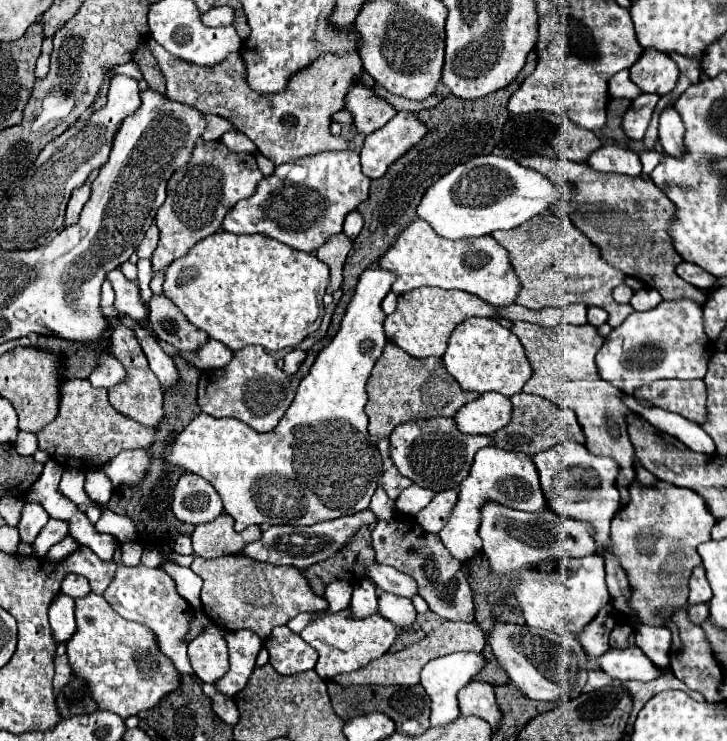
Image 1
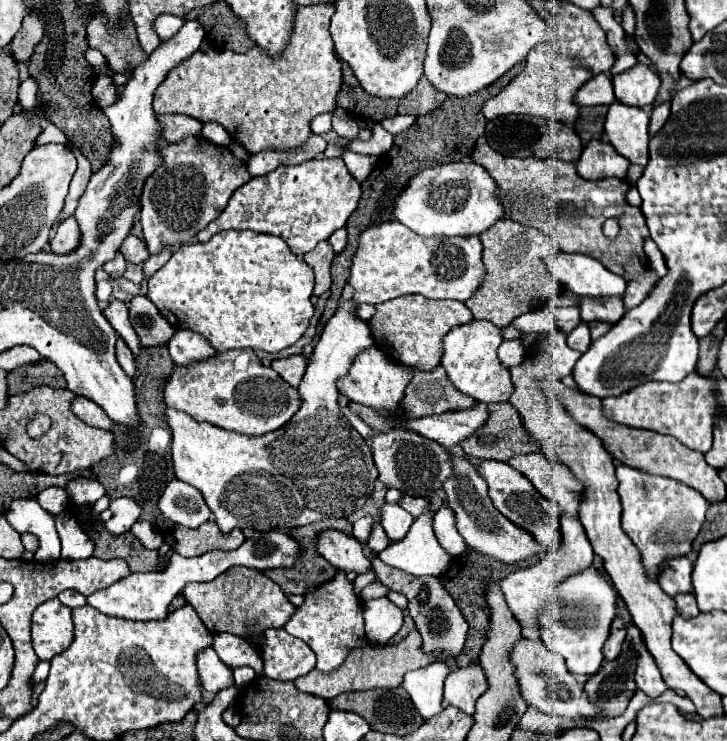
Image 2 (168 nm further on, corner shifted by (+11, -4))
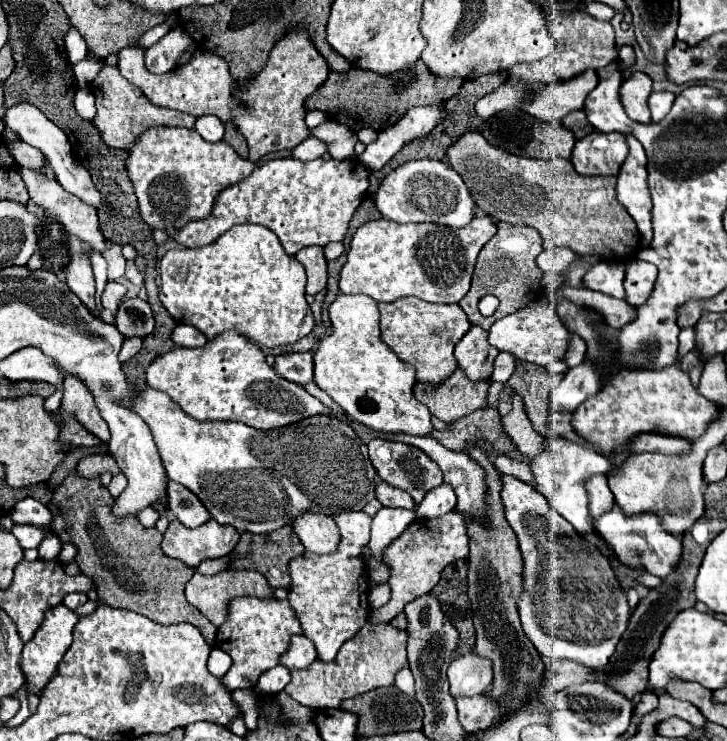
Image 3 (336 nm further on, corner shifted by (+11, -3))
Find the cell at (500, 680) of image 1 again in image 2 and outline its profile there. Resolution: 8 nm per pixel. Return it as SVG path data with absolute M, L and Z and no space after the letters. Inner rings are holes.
M469 551L467 555L455 557L451 561L449 569L441 575L443 585L447 587L449 595L455 599L457 607L465 613L465 619L469 623L467 643L465 643L463 651L455 657L455 667L463 669L463 667L469 667L469 665L477 663L479 653L481 653L481 647L487 641L487 629L489 629L489 605L487 605L487 599L485 599L487 583L489 581L499 581L505 575L509 575L511 571L513 571L513 567L509 567L509 565L501 565L501 563L497 563L497 561L493 561L493 559L485 557L485 555L479 555L477 551Z

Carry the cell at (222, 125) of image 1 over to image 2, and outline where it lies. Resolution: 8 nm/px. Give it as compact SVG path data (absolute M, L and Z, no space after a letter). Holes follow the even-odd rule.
M157 115L157 117L165 129L163 137L167 143L177 143L177 141L183 141L185 137L201 135L203 123L193 117L187 117L187 115Z

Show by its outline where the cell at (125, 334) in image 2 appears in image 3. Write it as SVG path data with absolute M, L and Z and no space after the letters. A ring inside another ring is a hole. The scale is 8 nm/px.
M107 282L105 292L103 292L103 308L117 312L117 306L121 304L125 292L127 292L125 286L121 286L121 284L117 284L117 282Z

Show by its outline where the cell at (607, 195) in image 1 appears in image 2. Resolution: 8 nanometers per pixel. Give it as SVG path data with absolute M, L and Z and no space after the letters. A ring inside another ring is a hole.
M479 139L473 151L473 161L483 165L501 187L501 201L505 201L505 217L541 229L551 241L565 253L583 253L595 257L609 269L633 281L647 269L647 257L639 247L641 239L649 235L643 211L627 203L627 191L631 185L625 179L601 179L585 181L577 175L575 165L561 159L537 159L537 157L503 157L493 151L485 139ZM609 217L617 217L621 231L615 239L603 235L603 223Z

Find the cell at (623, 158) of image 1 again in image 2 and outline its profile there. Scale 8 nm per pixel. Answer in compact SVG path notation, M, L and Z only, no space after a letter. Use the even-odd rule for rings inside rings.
M589 141L579 157L577 173L589 181L599 181L605 177L627 177L629 161L613 149L607 141Z

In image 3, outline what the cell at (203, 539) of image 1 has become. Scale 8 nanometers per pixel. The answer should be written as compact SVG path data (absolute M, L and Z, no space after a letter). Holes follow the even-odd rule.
M213 518L195 530L183 526L179 520L173 520L163 534L161 550L165 556L197 568L203 560L223 558L231 554L237 540L239 532L233 526L219 524Z

